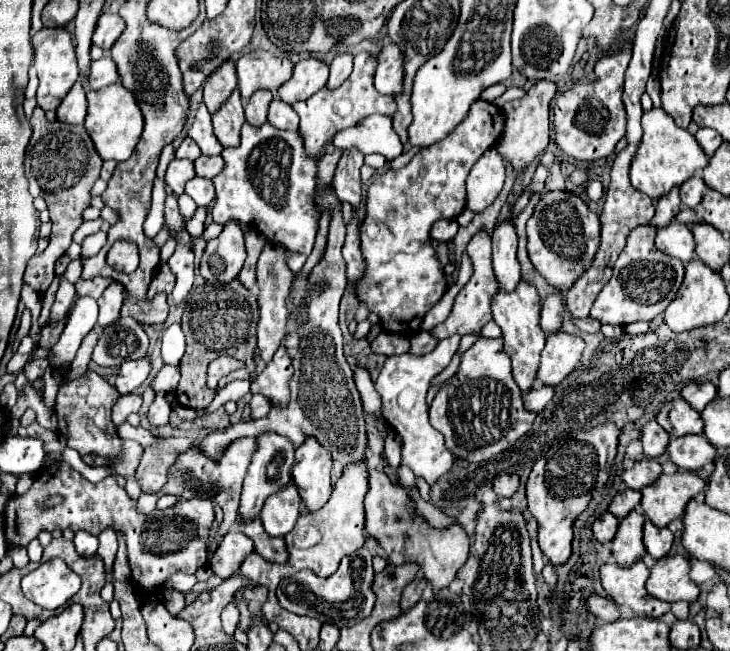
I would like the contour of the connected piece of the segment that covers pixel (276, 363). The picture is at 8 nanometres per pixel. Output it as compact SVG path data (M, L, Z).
M281 345L265 371L251 383L253 395L265 395L271 407L285 407L289 403L289 379L293 377L293 361Z

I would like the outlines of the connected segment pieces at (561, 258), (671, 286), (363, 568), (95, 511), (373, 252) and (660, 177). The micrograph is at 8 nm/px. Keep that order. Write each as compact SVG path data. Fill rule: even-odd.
M547 191L539 197L527 221L527 251L533 267L555 289L569 289L575 279L591 265L599 247L599 219L587 203L571 191Z
M649 225L635 227L629 233L627 245L613 267L609 283L601 289L591 307L591 317L599 319L601 323L613 323L613 325L627 325L635 321L649 323L655 319L655 315L667 309L667 305L673 301L673 297L681 287L685 271L681 261L657 251L653 239L655 239L655 227Z
M361 549L343 557L339 569L329 577L317 577L313 571L303 569L291 577L285 577L277 587L279 605L291 613L313 617L321 623L333 623L335 627L349 627L365 619L375 603L375 595L371 591L373 583L373 567L371 553Z
M53 461L35 473L35 483L25 495L13 495L7 501L5 537L9 541L9 547L25 547L43 529L83 529L99 535L103 529L111 527L125 537L131 581L145 589L143 585L163 585L165 579L169 579L177 571L185 571L191 575L197 571L197 567L207 565L207 541L213 519L215 513L209 499L181 499L171 509L155 509L143 515L137 511L137 501L131 499L121 485L117 485L115 475L105 477L101 483L89 483L79 471L71 469L67 463ZM55 495L63 497L63 501L55 507L45 507L43 503Z
M479 99L463 123L447 137L433 143L433 147L421 149L405 167L387 169L369 185L367 211L361 225L361 251L367 259L367 273L357 285L357 297L381 317L381 325L387 331L417 333L419 329L397 329L397 323L423 319L443 297L447 283L431 247L429 229L439 219L457 219L461 215L467 203L467 175L483 151L497 143L503 123L501 109Z
M661 107L645 111L641 125L643 125L643 137L639 141L639 147L635 151L629 169L631 185L637 191L649 195L651 199L659 199L667 195L675 185L685 183L695 171L701 171L707 165L707 155L695 143L695 137L687 129L677 127L671 115L661 111Z

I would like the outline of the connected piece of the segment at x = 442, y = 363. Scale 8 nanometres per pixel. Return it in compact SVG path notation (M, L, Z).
M451 335L437 343L437 347L427 355L391 355L385 359L385 365L375 381L375 389L381 395L381 413L383 419L391 425L393 431L401 437L401 465L409 467L417 477L423 477L429 485L451 471L455 457L445 447L445 439L429 425L427 417L427 389L433 377L437 377L451 361L453 353L459 349L459 335Z

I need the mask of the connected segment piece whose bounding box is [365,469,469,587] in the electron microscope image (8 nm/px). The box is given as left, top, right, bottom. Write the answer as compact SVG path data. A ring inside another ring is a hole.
M369 469L369 493L365 497L365 531L377 539L377 543L385 549L385 553L389 555L389 561L393 565L401 565L401 563L409 563L415 561L421 565L421 571L425 575L425 579L429 581L431 587L447 587L457 571L461 569L461 565L465 563L465 559L469 557L469 535L463 529L463 525L455 523L449 525L445 529L437 529L433 527L415 507L415 503L409 499L409 495L405 491L401 491L401 487L395 487L389 477L385 473L377 473L375 469Z

